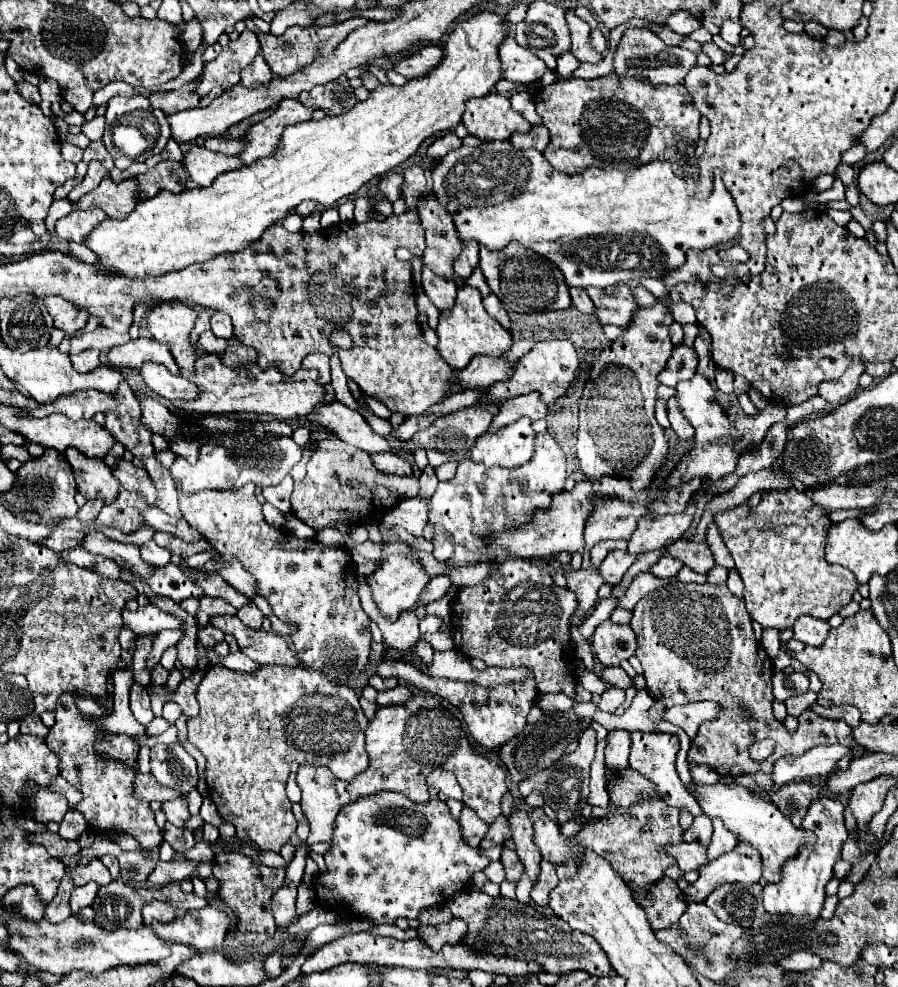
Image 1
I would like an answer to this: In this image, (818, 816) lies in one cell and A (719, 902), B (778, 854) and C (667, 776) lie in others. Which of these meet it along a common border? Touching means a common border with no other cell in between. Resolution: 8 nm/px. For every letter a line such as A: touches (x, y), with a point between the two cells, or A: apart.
A: touches (762, 900)
B: touches (797, 854)
C: apart

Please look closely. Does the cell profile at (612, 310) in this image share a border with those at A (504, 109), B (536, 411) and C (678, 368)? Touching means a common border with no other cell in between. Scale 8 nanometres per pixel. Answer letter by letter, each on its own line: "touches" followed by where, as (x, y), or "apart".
A: apart
B: apart
C: apart

